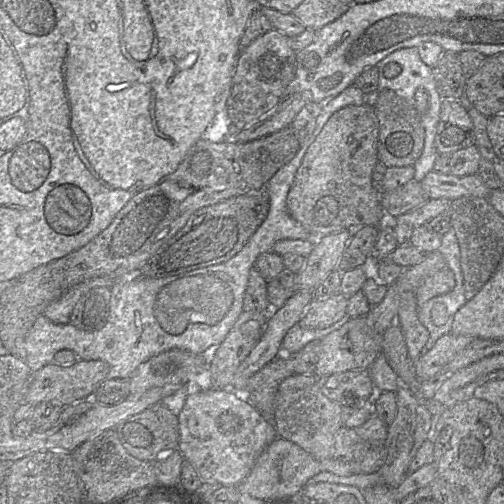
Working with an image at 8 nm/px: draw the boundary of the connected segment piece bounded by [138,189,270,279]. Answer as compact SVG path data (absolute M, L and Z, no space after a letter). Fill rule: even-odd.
M265 189L233 196L194 212L174 236L162 243L138 274L163 278L223 263L237 254L267 217L270 207Z

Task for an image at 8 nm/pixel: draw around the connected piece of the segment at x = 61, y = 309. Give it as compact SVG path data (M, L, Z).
M93 277L85 282L79 283L60 298L51 302L45 309L44 315L52 322L58 324L67 324L78 300L94 287L111 288L116 280L109 277Z

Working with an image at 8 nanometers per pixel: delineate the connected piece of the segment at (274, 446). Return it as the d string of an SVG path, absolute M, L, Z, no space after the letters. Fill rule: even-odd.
M277 437L257 459L249 475L239 484L240 493L247 493L263 501L291 498L307 484L308 480L321 471L321 463L292 441Z

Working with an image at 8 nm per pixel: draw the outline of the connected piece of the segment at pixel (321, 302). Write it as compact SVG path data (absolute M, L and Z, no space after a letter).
M341 292L326 299L314 299L299 324L306 329L323 329L340 321L347 314L348 298Z

